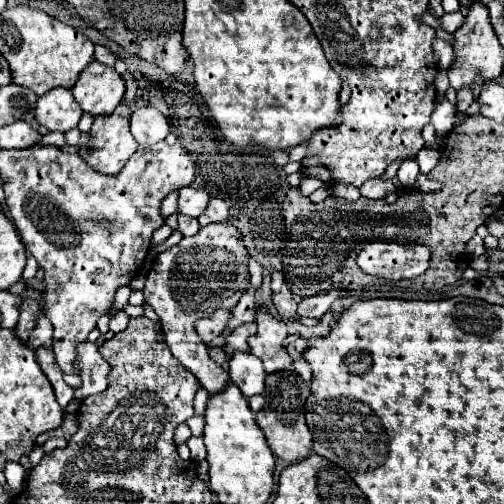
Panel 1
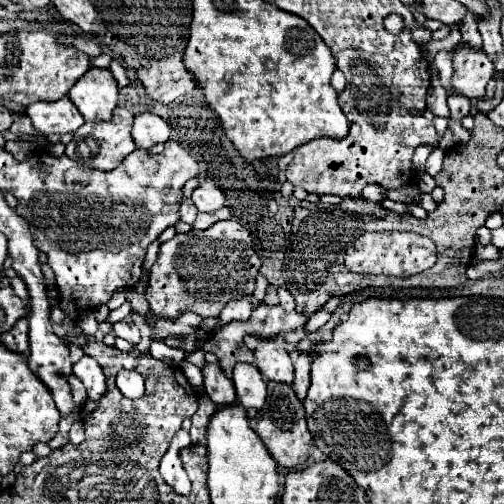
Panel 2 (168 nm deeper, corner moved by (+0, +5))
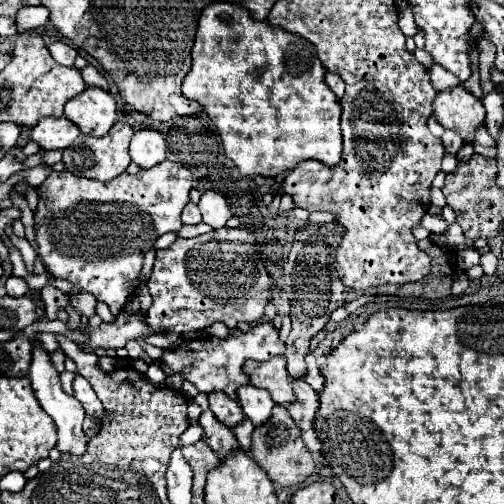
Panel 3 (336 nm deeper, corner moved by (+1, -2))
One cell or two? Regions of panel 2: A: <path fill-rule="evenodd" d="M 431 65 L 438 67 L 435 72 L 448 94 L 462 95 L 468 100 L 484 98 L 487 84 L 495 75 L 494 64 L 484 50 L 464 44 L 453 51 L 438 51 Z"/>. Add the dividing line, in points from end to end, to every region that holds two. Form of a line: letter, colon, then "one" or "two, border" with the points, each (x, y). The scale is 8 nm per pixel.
A: two, border (455, 50), (452, 56), (452, 74), (448, 83), (448, 88), (452, 92)

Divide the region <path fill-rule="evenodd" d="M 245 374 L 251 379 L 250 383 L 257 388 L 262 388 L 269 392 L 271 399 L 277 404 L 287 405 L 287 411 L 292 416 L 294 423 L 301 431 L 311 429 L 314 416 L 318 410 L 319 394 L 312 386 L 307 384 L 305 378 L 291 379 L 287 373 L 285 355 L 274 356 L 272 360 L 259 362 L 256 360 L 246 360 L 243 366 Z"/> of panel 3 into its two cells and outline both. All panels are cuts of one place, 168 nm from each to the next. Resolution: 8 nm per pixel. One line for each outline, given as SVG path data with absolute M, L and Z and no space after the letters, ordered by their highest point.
M285 355L274 356L272 360L259 362L246 360L243 366L250 383L269 392L277 404L293 403L296 400L292 382L287 373Z
M304 377L293 378L291 382L296 400L287 405L287 411L301 431L309 430L318 410L319 394L307 384Z

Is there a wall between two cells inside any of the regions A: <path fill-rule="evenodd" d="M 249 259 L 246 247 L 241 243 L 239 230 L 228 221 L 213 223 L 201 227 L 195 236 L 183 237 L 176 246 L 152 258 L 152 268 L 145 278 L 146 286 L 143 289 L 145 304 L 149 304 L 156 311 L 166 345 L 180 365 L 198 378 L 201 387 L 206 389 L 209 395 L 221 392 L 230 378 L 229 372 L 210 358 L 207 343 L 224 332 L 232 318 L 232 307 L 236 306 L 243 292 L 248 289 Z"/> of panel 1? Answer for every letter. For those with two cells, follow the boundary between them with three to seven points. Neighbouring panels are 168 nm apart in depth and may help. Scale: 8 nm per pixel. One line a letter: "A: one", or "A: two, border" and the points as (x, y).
A: two, border (230, 309), (216, 309), (202, 317), (195, 324), (195, 331), (206, 343)

